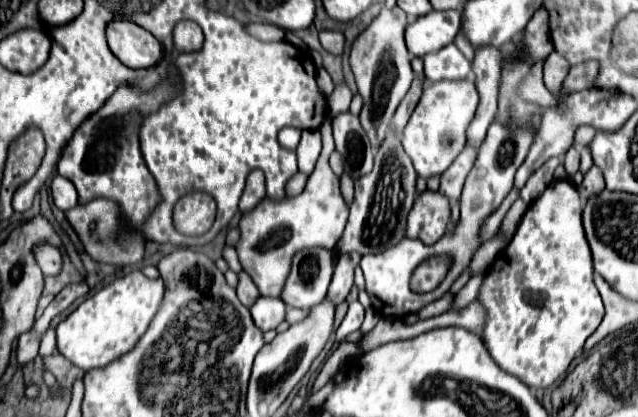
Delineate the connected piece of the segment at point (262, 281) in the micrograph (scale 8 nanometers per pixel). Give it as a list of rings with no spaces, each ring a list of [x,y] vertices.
[[[325,118],[319,130],[323,136],[323,150],[315,170],[307,178],[305,190],[297,196],[289,196],[283,200],[273,200],[265,196],[253,210],[245,212],[239,220],[241,238],[235,244],[235,250],[243,272],[251,276],[261,296],[277,298],[281,294],[283,284],[287,280],[291,256],[299,248],[311,248],[311,246],[335,248],[347,224],[349,206],[339,190],[339,178],[333,174],[329,166],[329,154],[335,150],[335,142],[331,134],[331,118]]]

